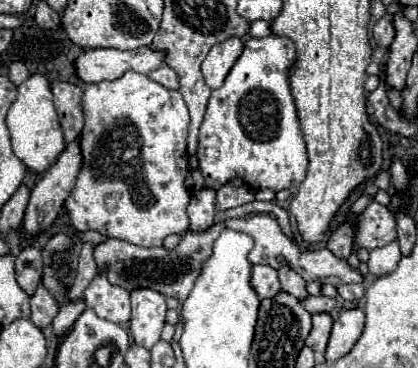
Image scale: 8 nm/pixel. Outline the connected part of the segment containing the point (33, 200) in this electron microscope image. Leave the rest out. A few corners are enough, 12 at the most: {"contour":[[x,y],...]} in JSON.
{"contour":[[79,138],[31,190],[29,236],[53,224],[83,164]]}

